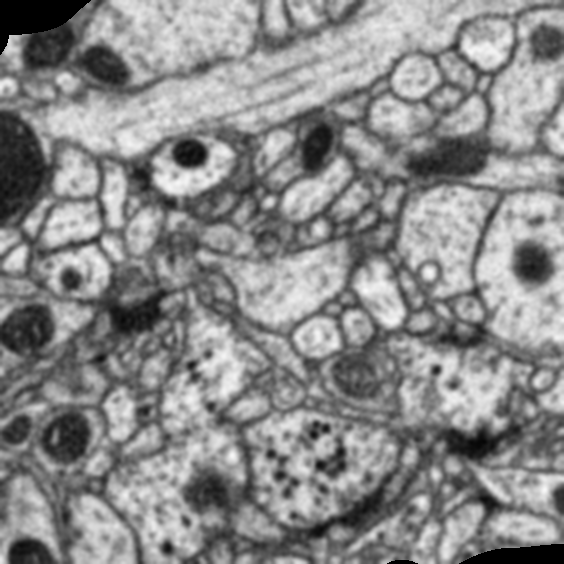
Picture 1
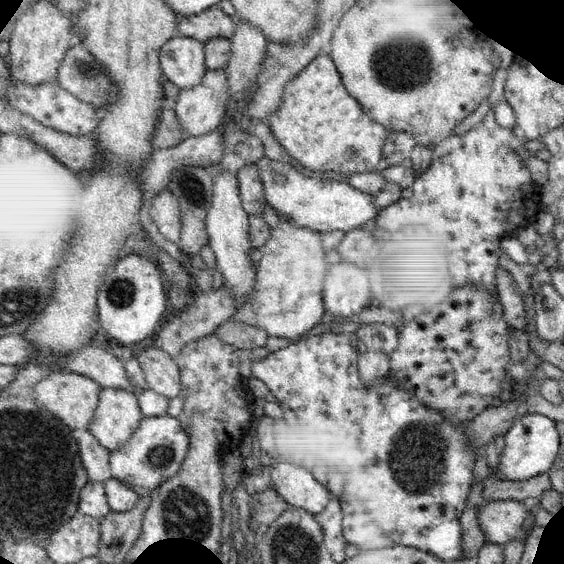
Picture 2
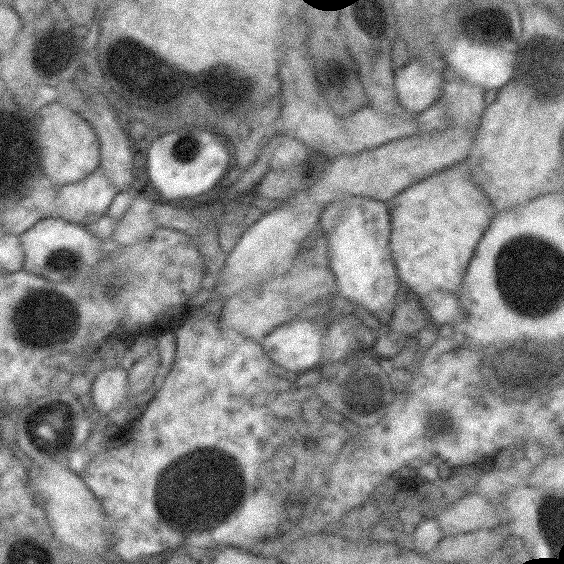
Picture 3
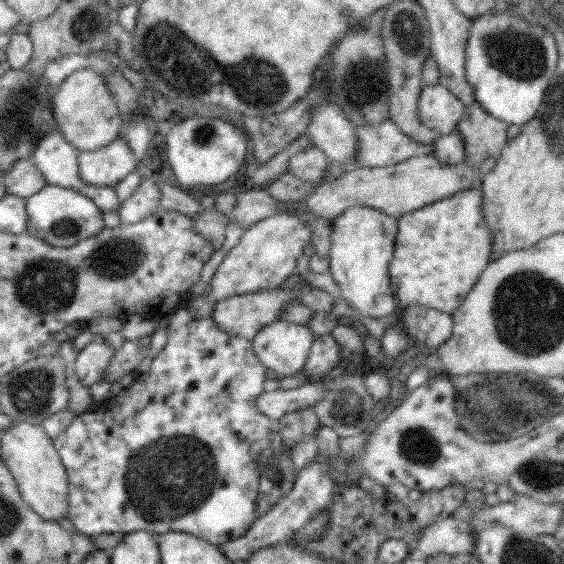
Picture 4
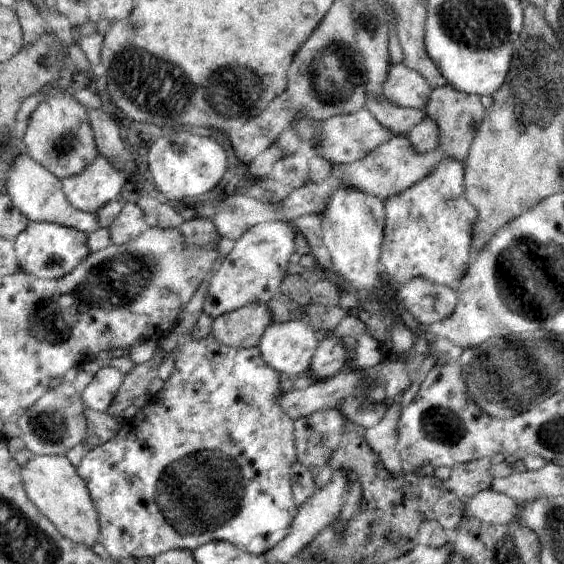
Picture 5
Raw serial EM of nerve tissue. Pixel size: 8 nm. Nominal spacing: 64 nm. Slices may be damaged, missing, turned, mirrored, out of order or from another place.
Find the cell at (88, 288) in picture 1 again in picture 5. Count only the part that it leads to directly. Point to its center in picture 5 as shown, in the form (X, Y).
(50, 252)

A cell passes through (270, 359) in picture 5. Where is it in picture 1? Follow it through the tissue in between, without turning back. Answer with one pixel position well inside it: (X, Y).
(317, 338)

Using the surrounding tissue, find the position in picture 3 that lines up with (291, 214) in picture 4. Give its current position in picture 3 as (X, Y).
(281, 213)

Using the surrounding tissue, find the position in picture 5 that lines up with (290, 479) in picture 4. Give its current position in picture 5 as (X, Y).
(318, 476)

